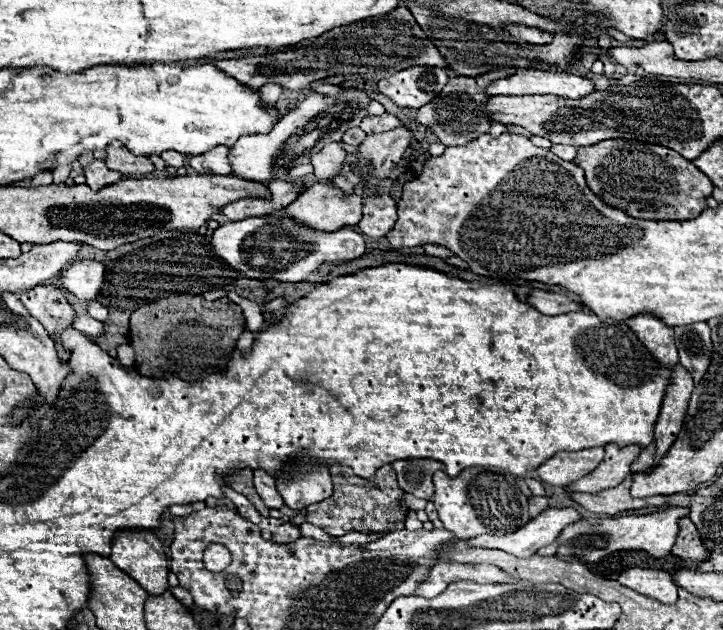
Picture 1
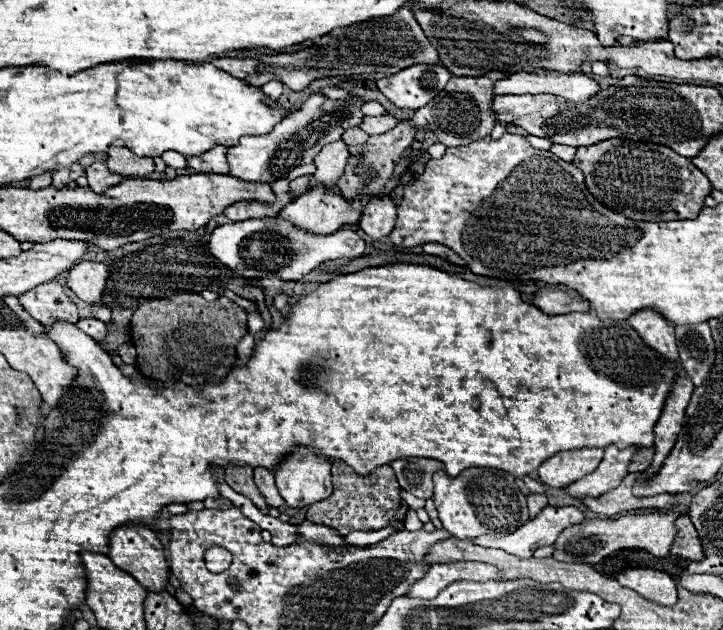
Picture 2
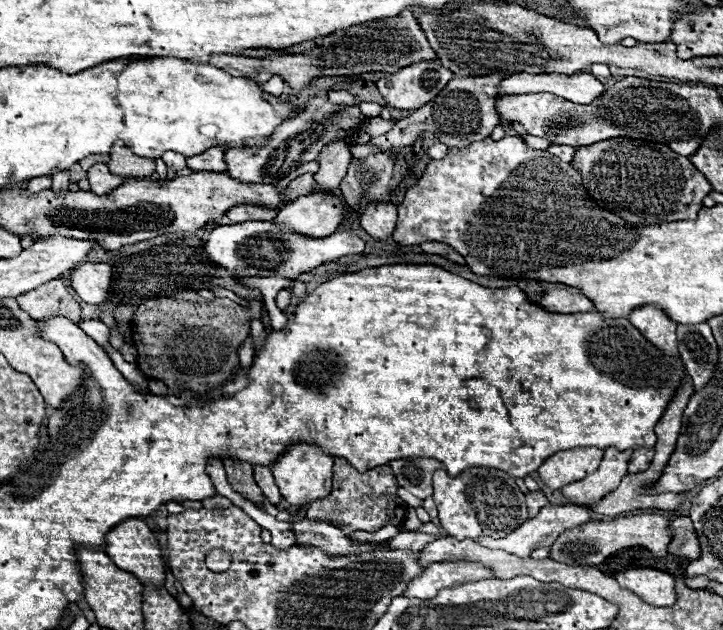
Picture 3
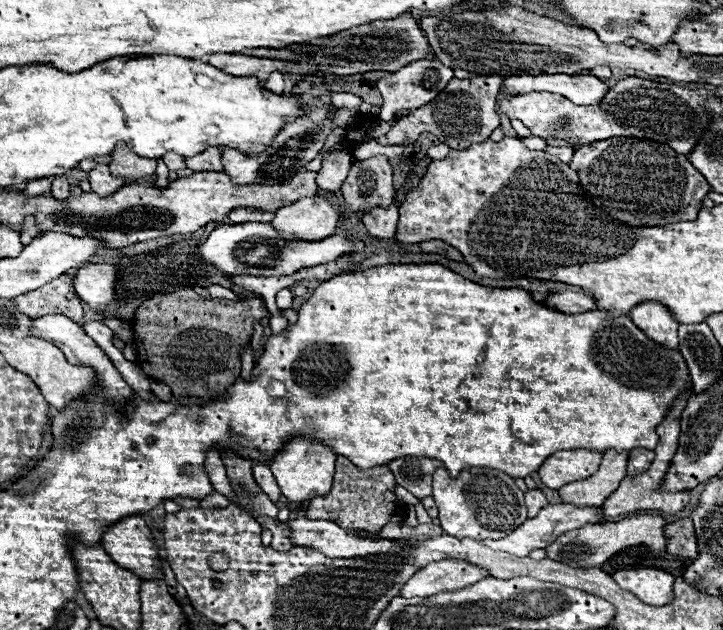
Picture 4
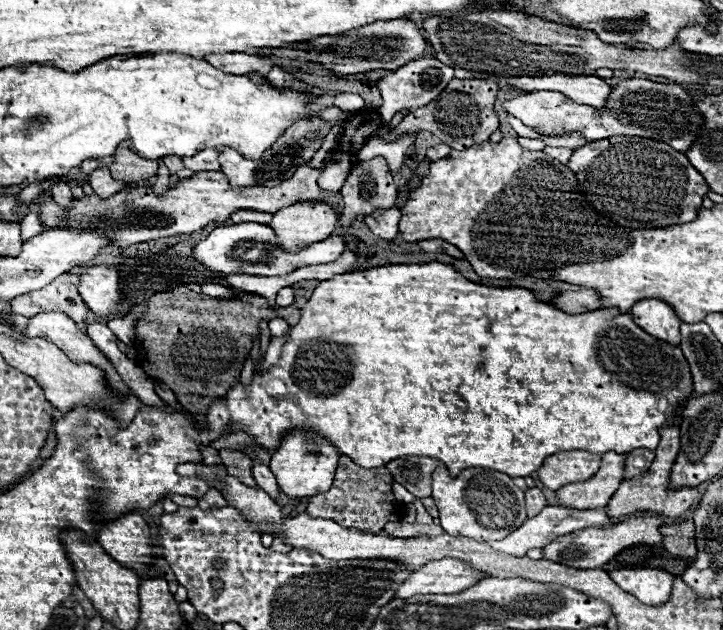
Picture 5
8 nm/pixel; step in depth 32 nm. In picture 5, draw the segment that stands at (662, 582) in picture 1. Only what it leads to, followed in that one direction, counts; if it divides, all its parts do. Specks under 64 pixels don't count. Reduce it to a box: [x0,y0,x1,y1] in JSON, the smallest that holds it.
[610,568,674,606]

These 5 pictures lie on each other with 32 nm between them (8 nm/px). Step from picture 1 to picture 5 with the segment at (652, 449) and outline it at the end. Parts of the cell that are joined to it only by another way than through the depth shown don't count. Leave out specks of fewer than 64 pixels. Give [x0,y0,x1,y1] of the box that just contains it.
[624,450,654,478]

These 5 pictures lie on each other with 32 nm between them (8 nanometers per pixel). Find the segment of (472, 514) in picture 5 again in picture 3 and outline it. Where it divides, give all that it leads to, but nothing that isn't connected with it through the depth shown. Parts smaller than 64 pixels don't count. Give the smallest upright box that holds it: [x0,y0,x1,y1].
[434,468,528,538]

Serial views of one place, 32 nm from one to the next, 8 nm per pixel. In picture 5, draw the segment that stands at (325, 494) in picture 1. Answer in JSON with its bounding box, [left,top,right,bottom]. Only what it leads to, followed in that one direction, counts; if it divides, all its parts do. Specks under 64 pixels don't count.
[268,430,340,500]

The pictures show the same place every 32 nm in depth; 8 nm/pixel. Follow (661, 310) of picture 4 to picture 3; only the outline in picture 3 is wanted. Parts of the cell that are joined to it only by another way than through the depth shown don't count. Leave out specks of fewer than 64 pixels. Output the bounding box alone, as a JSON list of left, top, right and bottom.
[628,306,678,356]

